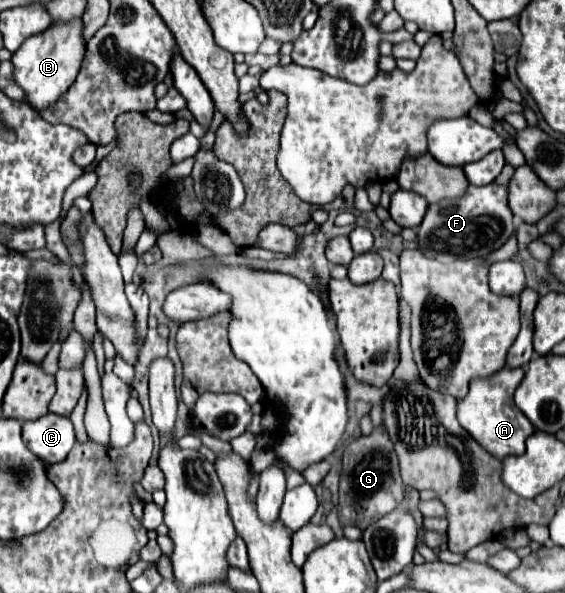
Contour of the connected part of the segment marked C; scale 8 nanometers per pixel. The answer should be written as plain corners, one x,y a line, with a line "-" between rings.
46,413
44,417
22,425
22,439
44,463
60,463
74,447
76,435
68,417

